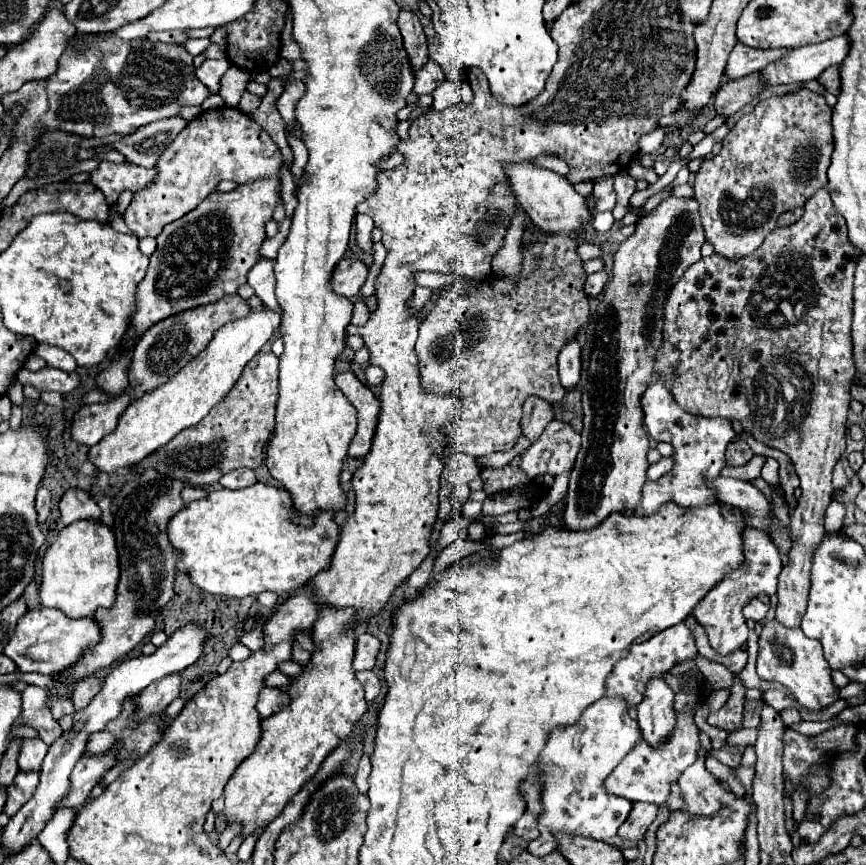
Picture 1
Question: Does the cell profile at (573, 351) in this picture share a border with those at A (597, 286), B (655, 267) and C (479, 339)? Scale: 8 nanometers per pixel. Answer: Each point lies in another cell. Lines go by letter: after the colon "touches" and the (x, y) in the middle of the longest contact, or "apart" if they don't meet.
A: apart
B: touches (580, 365)
C: touches (557, 364)

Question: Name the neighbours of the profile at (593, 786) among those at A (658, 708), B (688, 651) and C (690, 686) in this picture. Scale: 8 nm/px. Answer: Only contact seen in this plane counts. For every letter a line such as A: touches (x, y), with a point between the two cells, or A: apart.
A: touches (638, 727)
B: touches (619, 696)
C: touches (613, 770)

